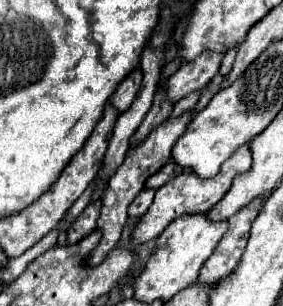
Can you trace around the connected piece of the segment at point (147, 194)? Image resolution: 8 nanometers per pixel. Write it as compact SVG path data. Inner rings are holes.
M142 190L142 192L134 198L134 202L130 204L128 216L130 216L130 218L142 218L142 216L148 212L152 200L154 200L154 190Z

